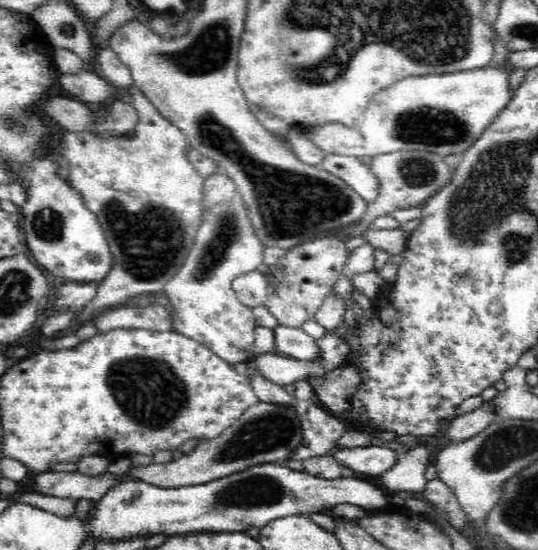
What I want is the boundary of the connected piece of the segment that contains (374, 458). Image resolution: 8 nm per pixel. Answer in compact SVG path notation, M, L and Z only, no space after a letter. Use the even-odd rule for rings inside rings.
M377 441L369 446L332 448L328 453L337 459L340 465L366 475L380 475L388 471L400 456L388 444Z

